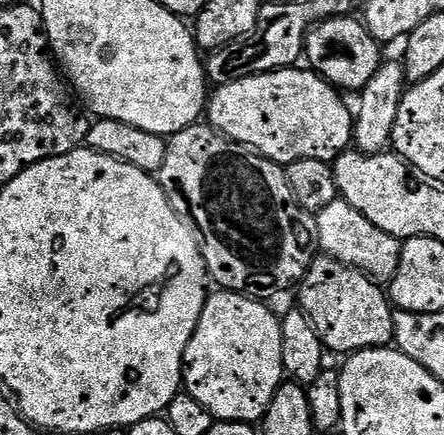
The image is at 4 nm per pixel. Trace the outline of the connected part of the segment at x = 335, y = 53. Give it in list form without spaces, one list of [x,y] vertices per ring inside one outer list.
[[[356,16],[343,18],[327,18],[318,22],[308,31],[308,38],[304,41],[303,57],[308,58],[307,65],[315,70],[321,78],[332,83],[341,91],[353,90],[359,92],[370,84],[374,72],[382,65],[380,58],[382,43],[375,38],[363,21]]]

